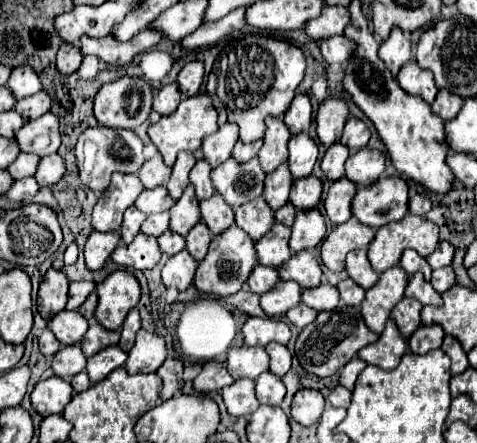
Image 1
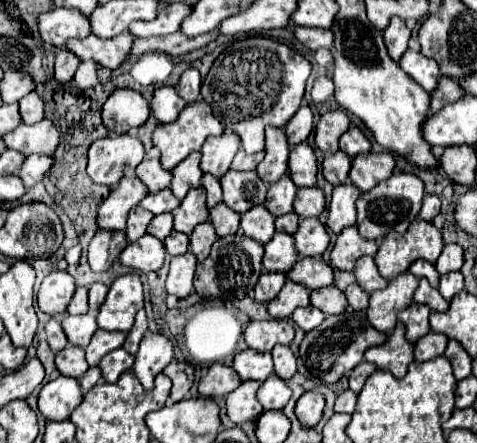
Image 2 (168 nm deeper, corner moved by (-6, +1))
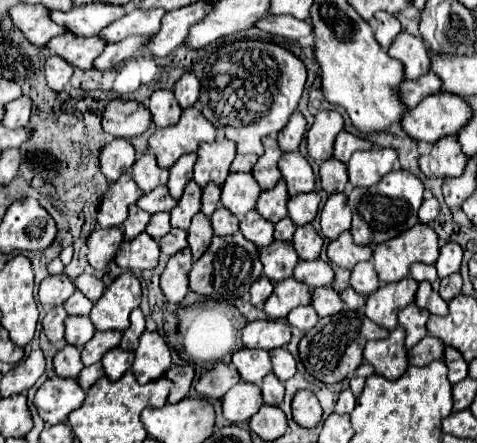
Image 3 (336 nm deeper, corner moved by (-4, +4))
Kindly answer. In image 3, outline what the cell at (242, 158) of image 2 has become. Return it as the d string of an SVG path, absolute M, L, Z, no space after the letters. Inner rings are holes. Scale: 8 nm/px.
M248 154L248 156L236 156L232 166L230 166L230 172L252 172L252 166L256 164L258 156L256 154Z

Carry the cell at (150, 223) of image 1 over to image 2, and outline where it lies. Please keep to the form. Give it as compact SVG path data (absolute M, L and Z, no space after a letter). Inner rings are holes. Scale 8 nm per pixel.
M166 213L166 215L158 215L150 221L150 227L148 227L148 233L158 237L158 239L166 239L172 231L172 215Z

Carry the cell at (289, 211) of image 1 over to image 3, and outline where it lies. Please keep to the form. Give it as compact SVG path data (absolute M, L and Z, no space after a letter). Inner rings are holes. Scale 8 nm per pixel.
M286 216L286 218L280 220L274 228L276 228L276 230L274 230L274 238L276 238L276 240L292 240L294 230L296 230L296 224Z

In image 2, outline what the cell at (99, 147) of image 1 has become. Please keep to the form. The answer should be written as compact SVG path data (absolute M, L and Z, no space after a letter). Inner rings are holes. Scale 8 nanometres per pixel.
M112 135L98 139L88 151L88 175L98 185L114 187L126 167L136 167L144 159L144 145L138 137Z

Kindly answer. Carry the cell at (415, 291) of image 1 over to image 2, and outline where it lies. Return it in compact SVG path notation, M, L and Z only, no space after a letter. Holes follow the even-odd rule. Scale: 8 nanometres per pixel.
M420 279L420 287L414 293L414 301L424 303L424 305L428 305L430 309L434 309L438 313L448 311L448 301L436 289L432 289L426 279Z

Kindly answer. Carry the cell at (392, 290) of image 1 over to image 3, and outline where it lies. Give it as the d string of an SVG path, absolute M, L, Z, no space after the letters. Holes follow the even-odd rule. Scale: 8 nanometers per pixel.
M412 276L392 284L382 284L376 292L366 296L366 316L386 330L396 328L398 312L414 302L416 290L418 282Z

